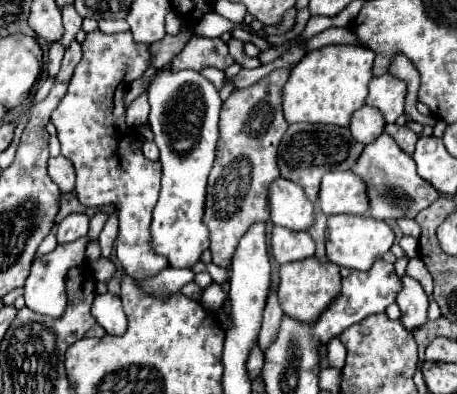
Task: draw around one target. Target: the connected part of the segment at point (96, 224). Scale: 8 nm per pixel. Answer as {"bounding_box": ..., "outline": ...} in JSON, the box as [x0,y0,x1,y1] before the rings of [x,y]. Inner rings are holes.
{"bounding_box":[87,213,107,243],"outline":[[[101,213],[91,219],[91,223],[89,223],[89,233],[87,233],[87,241],[89,241],[89,243],[91,243],[91,241],[97,241],[97,237],[99,237],[99,233],[101,233],[105,221],[107,221],[107,215],[101,215]]]}

